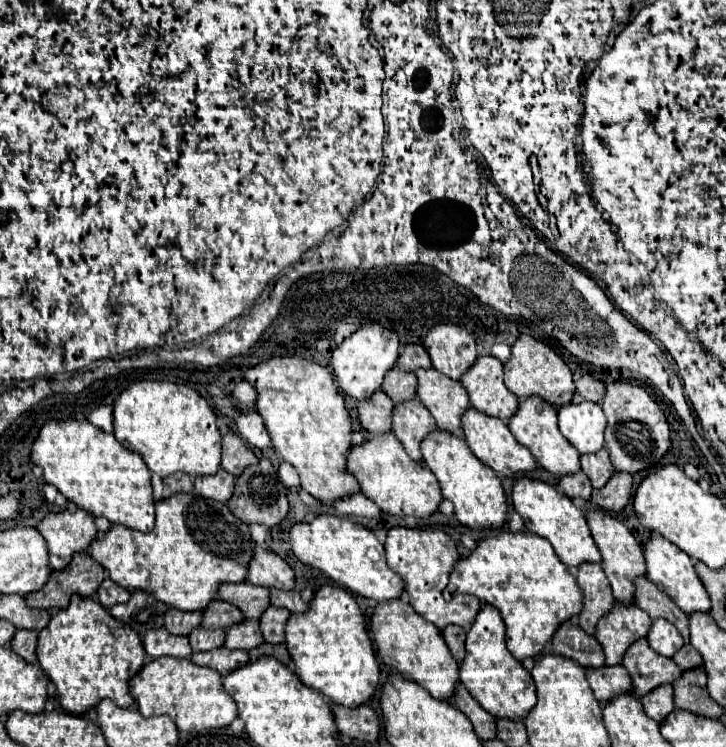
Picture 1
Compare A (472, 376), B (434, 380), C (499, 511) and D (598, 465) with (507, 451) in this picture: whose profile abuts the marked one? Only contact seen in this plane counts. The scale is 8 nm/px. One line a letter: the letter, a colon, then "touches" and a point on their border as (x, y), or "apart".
A: touches (488, 415)
B: touches (461, 420)
C: touches (478, 458)
D: apart

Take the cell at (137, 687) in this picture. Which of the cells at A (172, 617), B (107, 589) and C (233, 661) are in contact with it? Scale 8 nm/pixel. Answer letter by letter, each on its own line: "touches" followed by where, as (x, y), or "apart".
A: apart
B: apart
C: touches (205, 666)

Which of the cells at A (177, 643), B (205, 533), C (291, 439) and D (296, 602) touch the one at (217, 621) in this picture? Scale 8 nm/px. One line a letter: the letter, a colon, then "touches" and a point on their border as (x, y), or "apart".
A: apart
B: touches (209, 604)
C: apart
D: apart

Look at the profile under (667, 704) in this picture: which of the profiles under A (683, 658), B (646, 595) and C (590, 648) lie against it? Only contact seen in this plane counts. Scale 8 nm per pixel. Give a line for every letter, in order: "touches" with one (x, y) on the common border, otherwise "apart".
A: apart
B: apart
C: apart

